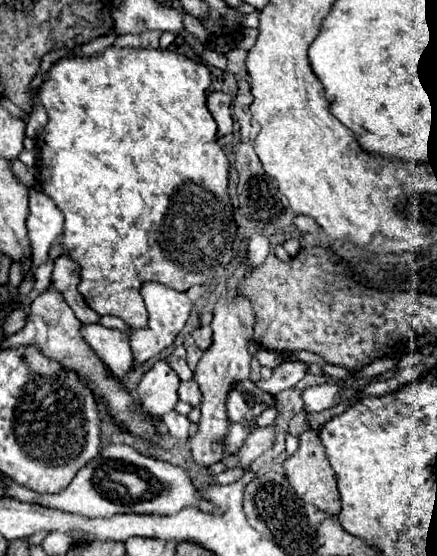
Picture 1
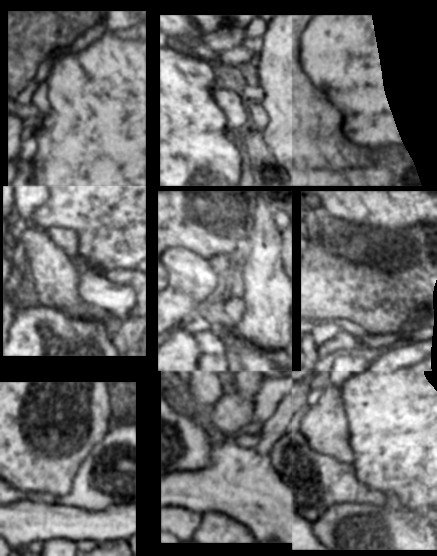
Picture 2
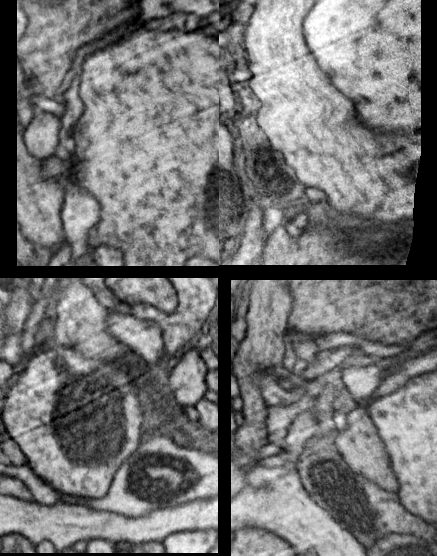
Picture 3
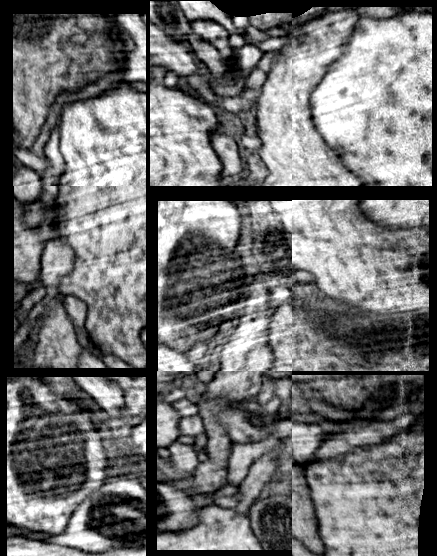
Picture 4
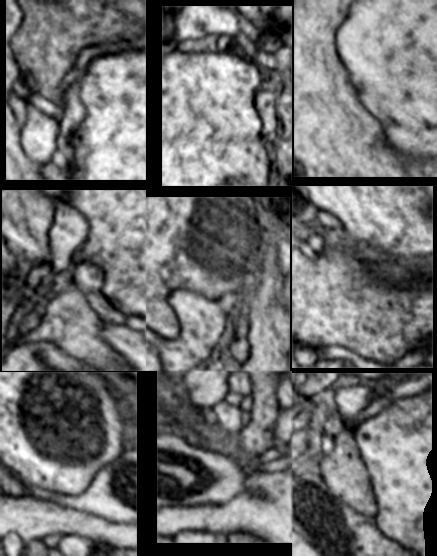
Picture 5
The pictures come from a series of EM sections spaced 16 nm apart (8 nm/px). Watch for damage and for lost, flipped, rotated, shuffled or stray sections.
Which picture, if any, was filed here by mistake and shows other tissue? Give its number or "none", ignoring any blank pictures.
none

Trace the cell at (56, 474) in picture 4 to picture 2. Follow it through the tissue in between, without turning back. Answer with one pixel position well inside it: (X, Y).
(43, 414)

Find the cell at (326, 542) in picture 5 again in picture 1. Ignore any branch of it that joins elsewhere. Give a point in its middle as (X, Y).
(307, 534)

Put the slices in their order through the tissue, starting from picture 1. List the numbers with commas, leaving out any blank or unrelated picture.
1, 5, 3, 4, 2

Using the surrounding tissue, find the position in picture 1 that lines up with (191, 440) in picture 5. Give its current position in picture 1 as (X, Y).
(141, 449)

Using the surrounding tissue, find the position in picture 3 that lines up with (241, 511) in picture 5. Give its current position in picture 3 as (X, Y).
(247, 505)

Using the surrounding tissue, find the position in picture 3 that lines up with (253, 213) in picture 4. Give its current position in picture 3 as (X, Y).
(242, 133)

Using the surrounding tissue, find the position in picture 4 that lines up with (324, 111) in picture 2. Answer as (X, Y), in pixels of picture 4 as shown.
(341, 176)

